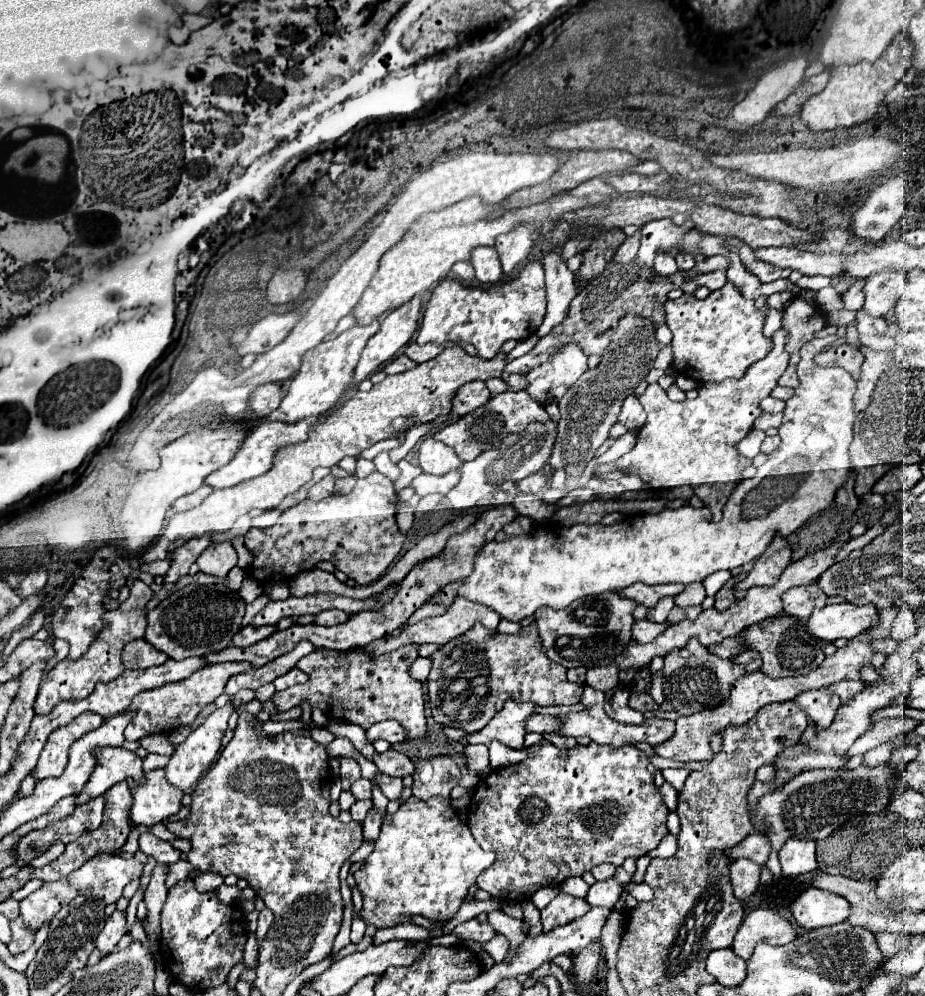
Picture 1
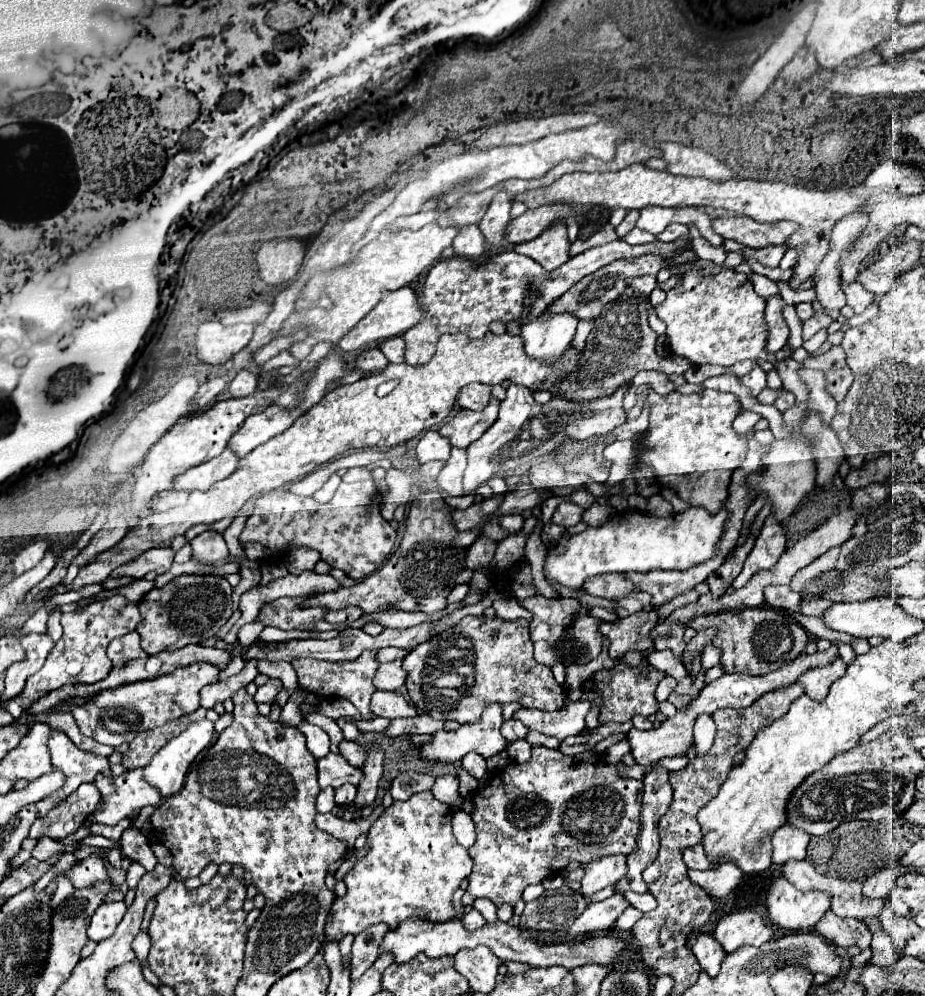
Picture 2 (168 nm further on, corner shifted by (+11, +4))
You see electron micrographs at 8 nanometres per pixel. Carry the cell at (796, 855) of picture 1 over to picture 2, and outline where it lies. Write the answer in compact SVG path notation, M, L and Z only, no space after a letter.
M787 824L781 826L773 834L773 862L783 866L787 860L803 860L809 844L809 834L789 828Z

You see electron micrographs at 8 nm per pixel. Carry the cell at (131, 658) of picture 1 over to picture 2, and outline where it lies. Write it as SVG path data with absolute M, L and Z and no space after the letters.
M129 632L121 638L115 638L109 648L107 648L107 656L113 664L125 664L129 660L137 660L137 658L147 658L149 654L141 648L139 644L139 634L137 632Z

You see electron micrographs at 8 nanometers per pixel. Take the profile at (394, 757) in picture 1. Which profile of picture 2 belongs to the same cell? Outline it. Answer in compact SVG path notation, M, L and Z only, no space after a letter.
M343 740L339 744L339 750L341 750L341 756L345 756L349 760L349 764L353 764L357 768L363 768L363 764L367 760L367 754L365 754L365 750L361 746L357 746L357 742Z

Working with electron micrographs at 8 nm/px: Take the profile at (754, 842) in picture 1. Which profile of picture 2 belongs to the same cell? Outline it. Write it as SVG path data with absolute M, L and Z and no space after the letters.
M703 844L687 848L687 852L685 852L685 864L689 868L697 868L697 870L709 870L713 866L713 862L707 858L707 854L703 850Z

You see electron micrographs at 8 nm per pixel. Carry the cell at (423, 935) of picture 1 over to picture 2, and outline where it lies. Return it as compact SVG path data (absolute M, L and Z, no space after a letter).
M375 924L369 930L355 936L353 942L353 968L351 968L351 980L361 976L377 958L377 944L381 944L381 936L389 930L387 924Z

